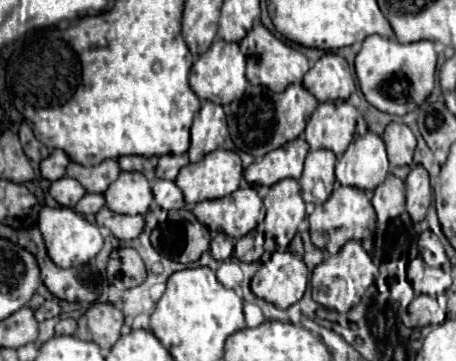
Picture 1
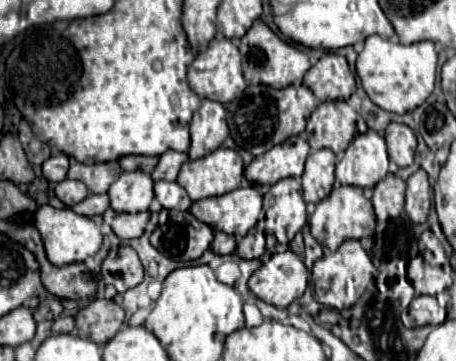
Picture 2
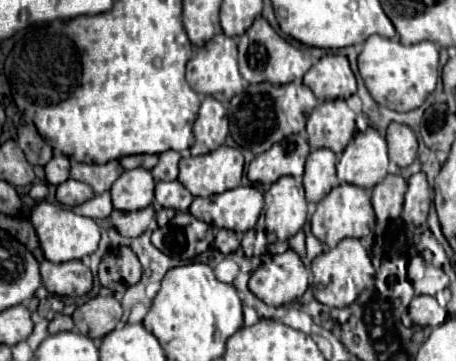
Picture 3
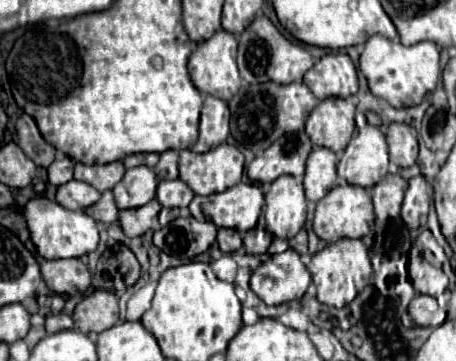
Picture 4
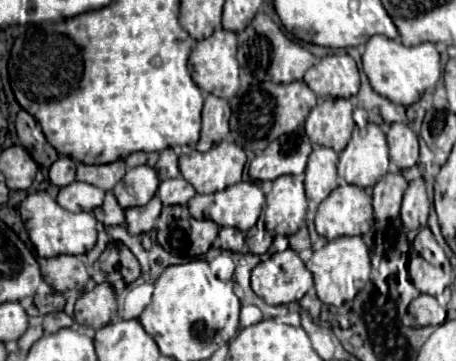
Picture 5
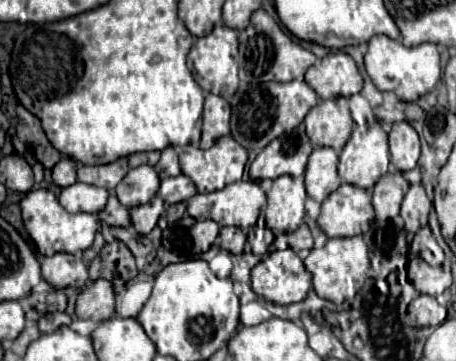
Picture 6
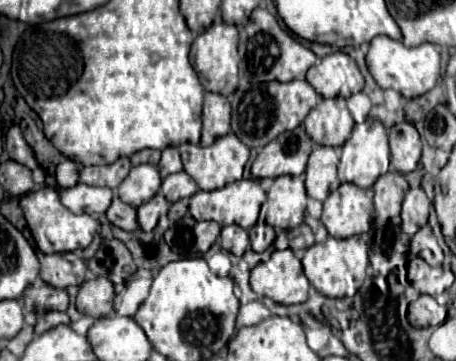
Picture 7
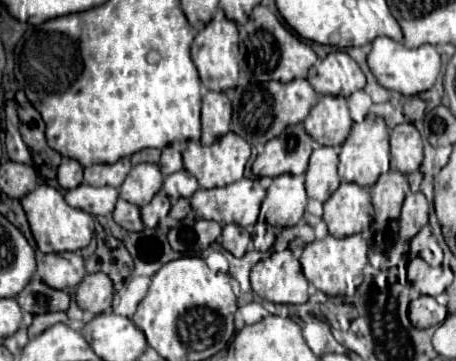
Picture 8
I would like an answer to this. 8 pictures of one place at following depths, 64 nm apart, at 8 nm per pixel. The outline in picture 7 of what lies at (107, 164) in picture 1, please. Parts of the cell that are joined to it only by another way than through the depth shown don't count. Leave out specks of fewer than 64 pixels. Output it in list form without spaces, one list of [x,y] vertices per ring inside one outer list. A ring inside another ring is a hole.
[[[118,158],[114,164],[108,164],[108,166],[80,168],[80,182],[90,186],[108,186],[116,190],[118,184],[128,176],[130,168],[132,164],[128,158]]]

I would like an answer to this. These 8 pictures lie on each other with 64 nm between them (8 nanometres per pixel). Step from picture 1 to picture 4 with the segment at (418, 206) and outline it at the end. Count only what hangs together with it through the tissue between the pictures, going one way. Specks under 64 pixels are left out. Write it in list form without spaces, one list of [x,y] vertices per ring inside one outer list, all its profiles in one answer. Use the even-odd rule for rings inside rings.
[[[422,174],[408,180],[408,190],[402,202],[402,220],[410,230],[418,230],[426,226],[426,216],[430,210],[430,192],[428,182]]]

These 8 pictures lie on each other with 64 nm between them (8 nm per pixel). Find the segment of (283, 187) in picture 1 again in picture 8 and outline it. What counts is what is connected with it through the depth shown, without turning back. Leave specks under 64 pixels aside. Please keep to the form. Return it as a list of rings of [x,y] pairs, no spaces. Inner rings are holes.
[[[282,174],[276,176],[268,188],[266,222],[276,228],[298,224],[306,210],[305,175]]]

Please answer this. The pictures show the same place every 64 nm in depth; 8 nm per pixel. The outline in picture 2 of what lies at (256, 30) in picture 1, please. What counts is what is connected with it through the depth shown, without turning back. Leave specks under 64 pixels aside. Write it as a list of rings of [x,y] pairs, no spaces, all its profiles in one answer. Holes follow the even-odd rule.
[[[256,20],[252,28],[246,32],[246,36],[240,40],[240,54],[242,54],[242,66],[244,66],[244,78],[252,84],[266,84],[276,90],[286,88],[290,84],[302,82],[304,74],[310,68],[308,56],[294,46],[280,40],[262,20]]]

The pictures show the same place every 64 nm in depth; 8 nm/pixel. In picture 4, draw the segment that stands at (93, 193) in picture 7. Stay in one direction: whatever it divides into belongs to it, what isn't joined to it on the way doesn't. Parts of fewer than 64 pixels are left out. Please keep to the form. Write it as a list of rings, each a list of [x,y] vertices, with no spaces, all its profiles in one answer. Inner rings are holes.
[[[70,180],[68,184],[58,186],[58,192],[56,192],[56,202],[68,210],[76,210],[76,206],[84,210],[86,206],[94,204],[98,198],[100,198],[100,192],[80,180]]]

